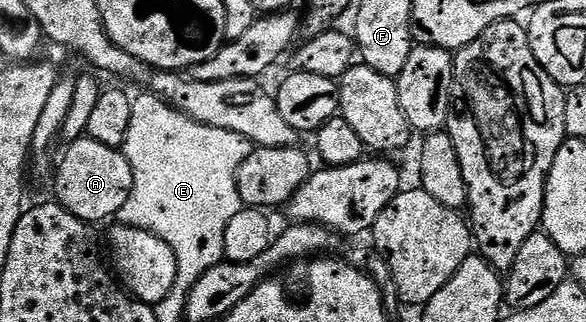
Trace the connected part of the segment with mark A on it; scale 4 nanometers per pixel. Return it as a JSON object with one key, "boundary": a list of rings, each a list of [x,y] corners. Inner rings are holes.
{"boundary":[[[87,138],[73,140],[67,145],[64,157],[59,157],[54,168],[56,176],[55,203],[61,204],[70,214],[74,214],[89,226],[97,226],[103,220],[119,217],[122,206],[132,193],[134,170],[119,148],[102,146]]]}

